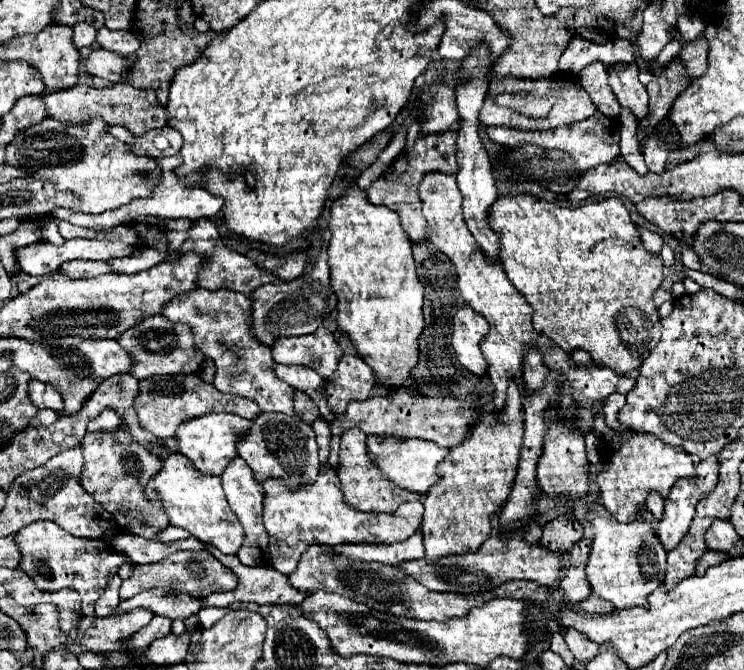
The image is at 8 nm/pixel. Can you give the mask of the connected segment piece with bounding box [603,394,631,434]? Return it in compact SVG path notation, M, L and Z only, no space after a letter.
M609 394L607 400L605 400L605 404L603 404L603 414L605 414L607 426L611 426L611 428L615 428L615 430L619 430L619 432L623 432L623 434L629 434L631 430L629 430L629 428L625 430L625 428L617 422L617 412L621 410L623 404L625 404L625 396L623 396L623 394Z

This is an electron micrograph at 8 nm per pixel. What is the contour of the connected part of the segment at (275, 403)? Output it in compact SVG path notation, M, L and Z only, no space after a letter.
M195 288L189 296L169 300L169 304L161 310L161 316L173 322L189 324L193 340L197 340L197 350L207 358L213 358L217 366L213 382L217 390L255 400L261 412L283 412L293 416L293 388L273 374L275 362L271 358L271 348L253 340L253 334L249 332L249 304L251 300L245 294L237 294L233 290L209 292Z

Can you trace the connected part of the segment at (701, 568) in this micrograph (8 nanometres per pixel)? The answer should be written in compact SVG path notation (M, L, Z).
M705 550L705 554L701 556L701 560L697 562L697 568L695 568L695 576L703 576L705 574L705 568L709 566L715 566L715 564L721 564L723 560L727 560L727 556L721 556L721 552L713 552L713 550Z

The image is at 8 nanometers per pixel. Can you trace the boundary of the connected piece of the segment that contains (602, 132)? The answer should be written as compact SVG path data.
M597 112L595 116L591 116L583 122L561 126L561 128L551 128L551 130L543 130L543 132L527 132L527 130L503 128L503 126L489 126L487 136L493 142L497 142L501 146L509 146L509 148L517 148L517 144L535 144L545 150L561 150L575 160L579 172L589 170L587 166L609 164L619 156L619 122L603 116L601 112Z

